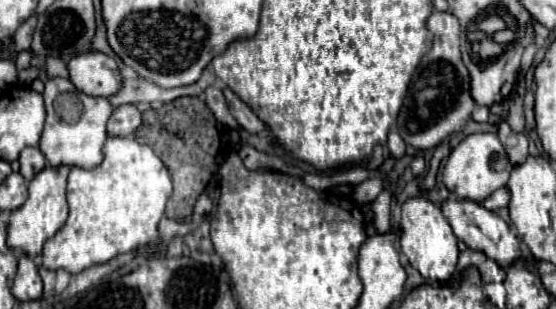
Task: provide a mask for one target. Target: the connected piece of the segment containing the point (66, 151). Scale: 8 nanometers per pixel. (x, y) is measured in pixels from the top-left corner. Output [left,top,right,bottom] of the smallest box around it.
[40,79,112,169]

